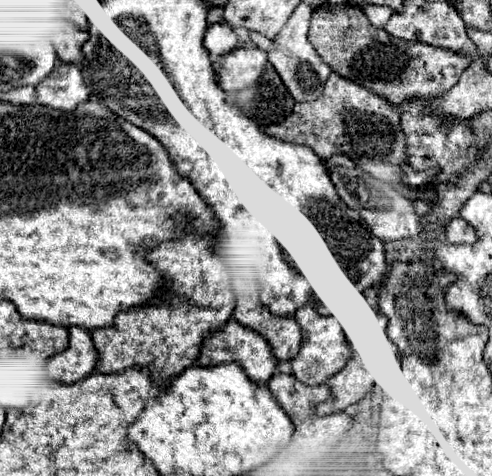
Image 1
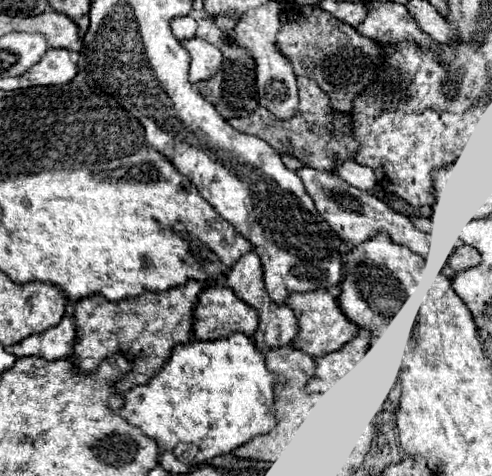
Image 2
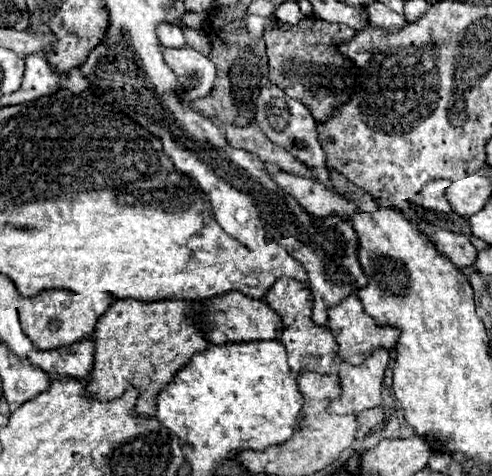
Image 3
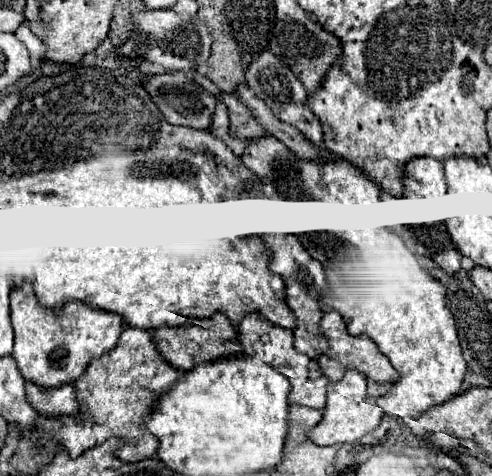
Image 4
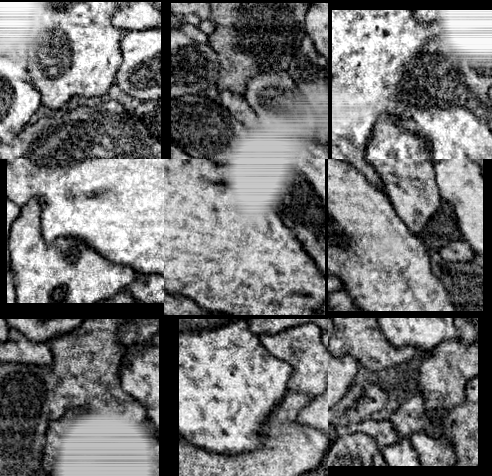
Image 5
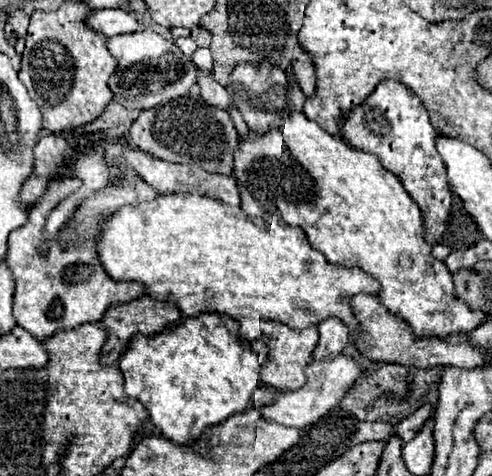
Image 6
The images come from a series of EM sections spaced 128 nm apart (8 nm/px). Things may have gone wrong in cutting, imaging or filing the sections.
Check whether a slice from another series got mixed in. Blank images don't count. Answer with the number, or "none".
none

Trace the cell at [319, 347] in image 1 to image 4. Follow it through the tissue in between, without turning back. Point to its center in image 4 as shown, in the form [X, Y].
[346, 353]

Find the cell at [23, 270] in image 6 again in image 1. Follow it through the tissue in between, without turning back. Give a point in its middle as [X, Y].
[1, 333]

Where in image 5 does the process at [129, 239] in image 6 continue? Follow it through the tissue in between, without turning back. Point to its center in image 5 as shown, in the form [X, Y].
[139, 192]

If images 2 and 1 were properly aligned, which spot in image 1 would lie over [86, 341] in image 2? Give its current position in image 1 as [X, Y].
[92, 366]

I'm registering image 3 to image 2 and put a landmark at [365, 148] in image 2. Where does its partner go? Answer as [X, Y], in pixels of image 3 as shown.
[368, 163]

